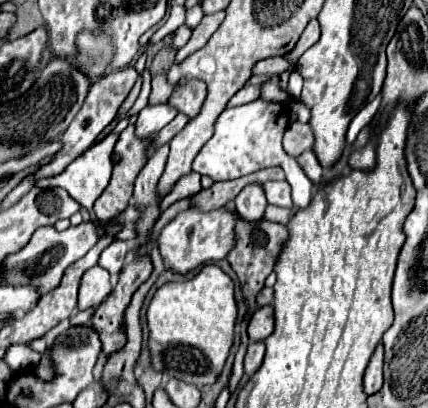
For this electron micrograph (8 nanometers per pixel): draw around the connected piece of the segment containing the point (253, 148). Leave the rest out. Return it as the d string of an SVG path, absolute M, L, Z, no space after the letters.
M253 100L249 104L223 110L215 122L213 136L205 142L205 146L199 150L199 154L193 160L193 172L205 174L215 182L219 182L219 180L241 178L245 174L251 174L269 166L281 166L287 176L287 182L291 184L295 208L305 208L313 194L313 182L305 176L297 160L283 150L283 144L281 144L283 130L289 122L289 114L291 114L289 104L275 104L275 102L261 102L261 100Z

